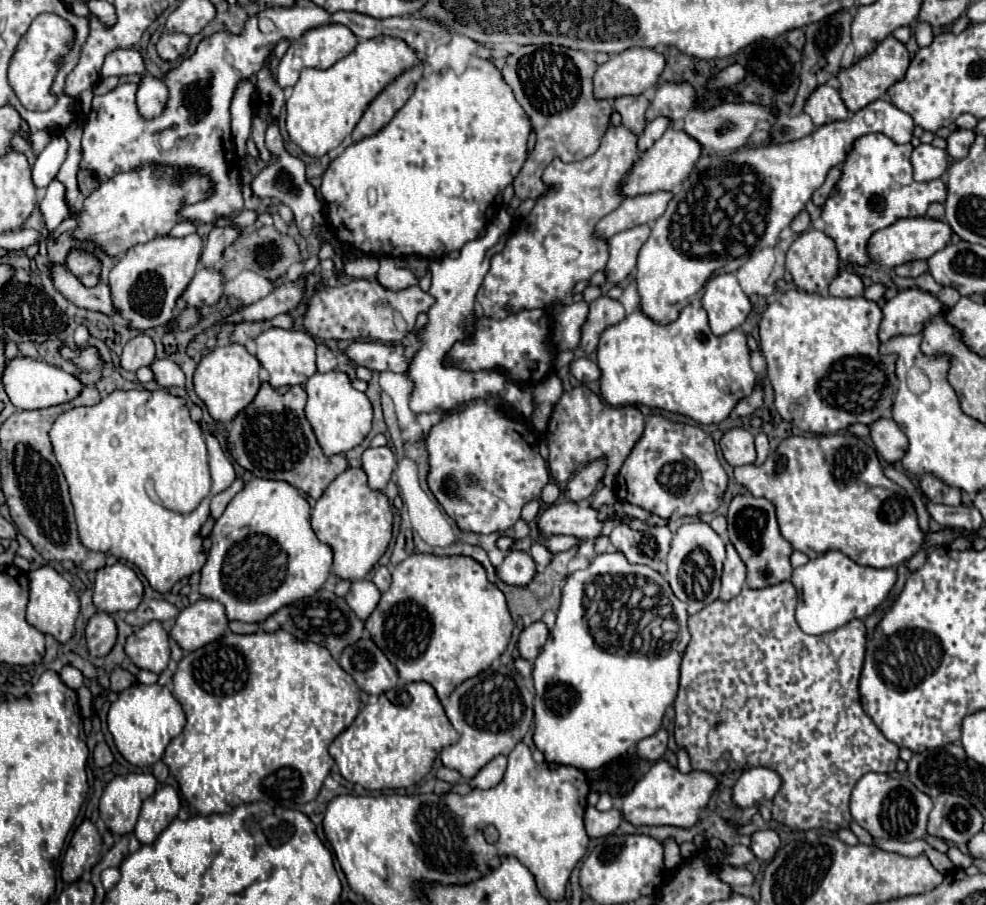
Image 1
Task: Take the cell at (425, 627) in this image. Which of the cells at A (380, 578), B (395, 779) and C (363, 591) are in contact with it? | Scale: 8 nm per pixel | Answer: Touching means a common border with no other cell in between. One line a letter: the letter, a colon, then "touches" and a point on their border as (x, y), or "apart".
A: touches (391, 580)
B: touches (430, 686)
C: touches (374, 608)

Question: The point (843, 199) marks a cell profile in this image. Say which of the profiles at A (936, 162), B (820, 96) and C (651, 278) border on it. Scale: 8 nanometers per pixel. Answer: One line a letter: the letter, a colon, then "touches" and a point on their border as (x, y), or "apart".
A: touches (913, 172)
B: apart
C: touches (874, 132)

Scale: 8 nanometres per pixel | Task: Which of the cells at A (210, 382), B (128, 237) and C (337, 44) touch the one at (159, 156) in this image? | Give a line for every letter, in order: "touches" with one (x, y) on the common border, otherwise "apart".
A: apart
B: touches (173, 179)
C: touches (329, 24)

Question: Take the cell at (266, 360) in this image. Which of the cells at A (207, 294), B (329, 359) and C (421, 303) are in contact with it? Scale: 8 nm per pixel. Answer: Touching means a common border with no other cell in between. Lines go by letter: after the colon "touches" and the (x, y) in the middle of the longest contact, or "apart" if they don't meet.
A: apart
B: touches (315, 358)
C: touches (309, 333)

